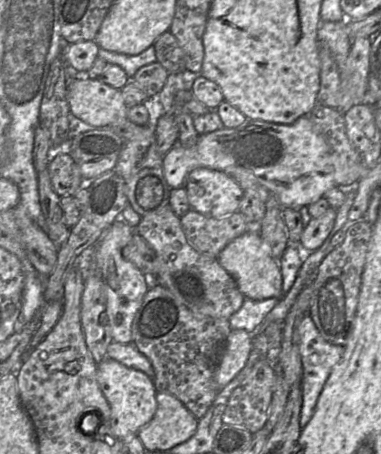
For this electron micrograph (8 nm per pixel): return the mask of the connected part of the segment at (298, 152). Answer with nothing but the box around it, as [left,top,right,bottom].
[162,116,337,208]

